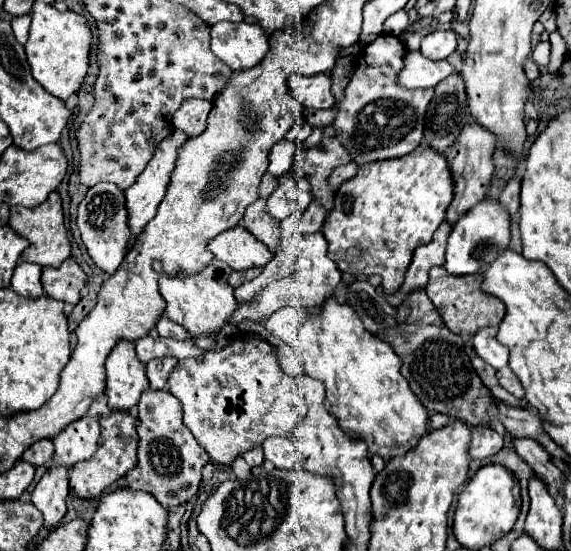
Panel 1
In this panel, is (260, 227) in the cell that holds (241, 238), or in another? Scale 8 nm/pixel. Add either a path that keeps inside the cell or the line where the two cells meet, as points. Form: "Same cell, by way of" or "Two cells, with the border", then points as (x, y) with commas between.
Two cells, with the border (241, 223), (257, 239), (259, 239), (261, 243), (264, 243), (270, 249), (270, 252), (274, 256)

